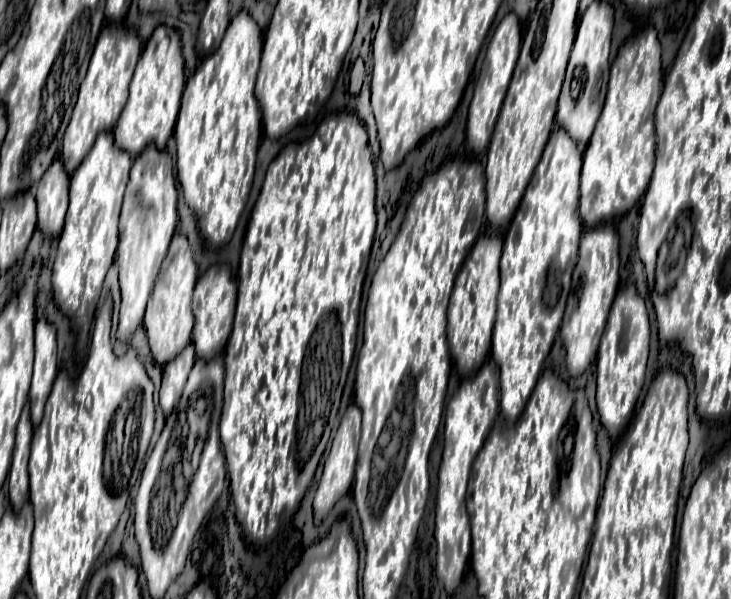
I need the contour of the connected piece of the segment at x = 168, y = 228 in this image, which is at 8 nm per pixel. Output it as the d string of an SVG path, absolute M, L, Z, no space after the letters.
M147 146L145 152L135 158L131 174L133 186L127 186L125 202L122 203L116 250L121 284L121 312L117 329L119 342L129 342L137 326L143 324L147 300L153 292L155 278L159 274L163 258L167 256L171 238L177 228L177 188L169 152L161 152L155 146Z

